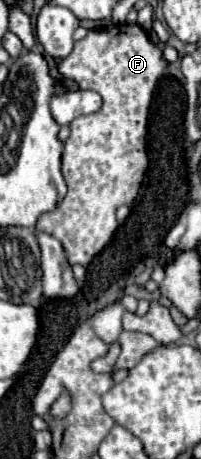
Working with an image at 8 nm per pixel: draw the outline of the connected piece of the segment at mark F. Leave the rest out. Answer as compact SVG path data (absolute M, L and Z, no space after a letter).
M121 24L115 30L89 30L89 34L83 40L75 42L73 52L59 64L61 76L75 76L75 82L81 90L93 90L103 98L103 106L95 114L79 116L71 122L71 136L65 142L65 150L61 156L61 170L69 186L67 196L57 204L53 212L43 214L35 224L35 232L43 230L63 244L71 264L87 266L105 248L105 244L117 230L115 210L125 204L129 206L141 188L149 164L146 148L149 104L153 86L165 74L165 68L167 64L161 58L161 48L155 46L137 24Z

